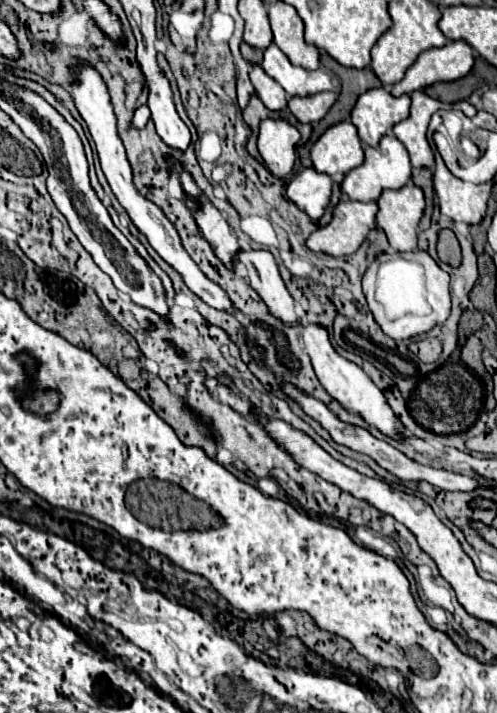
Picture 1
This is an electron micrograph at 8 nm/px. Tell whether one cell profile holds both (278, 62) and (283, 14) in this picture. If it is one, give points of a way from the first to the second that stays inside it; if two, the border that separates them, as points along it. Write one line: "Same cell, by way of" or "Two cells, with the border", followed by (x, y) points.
Two cells, with the border (273, 42), (288, 57), (290, 63), (309, 70), (319, 69)

